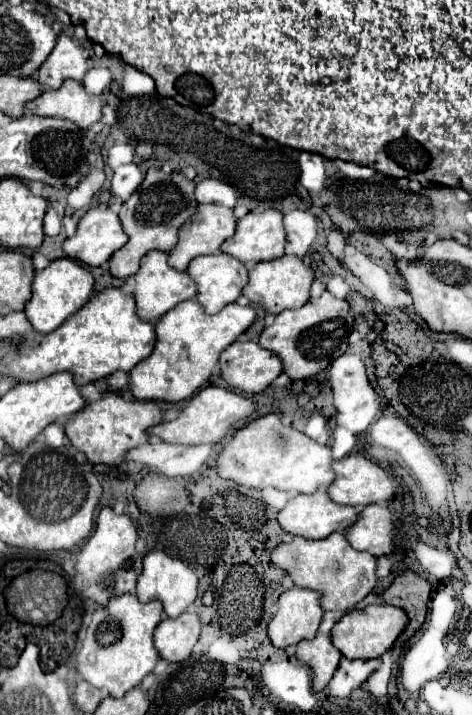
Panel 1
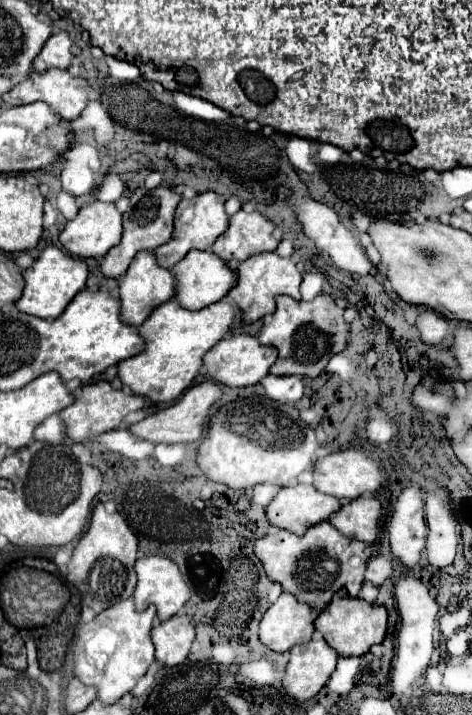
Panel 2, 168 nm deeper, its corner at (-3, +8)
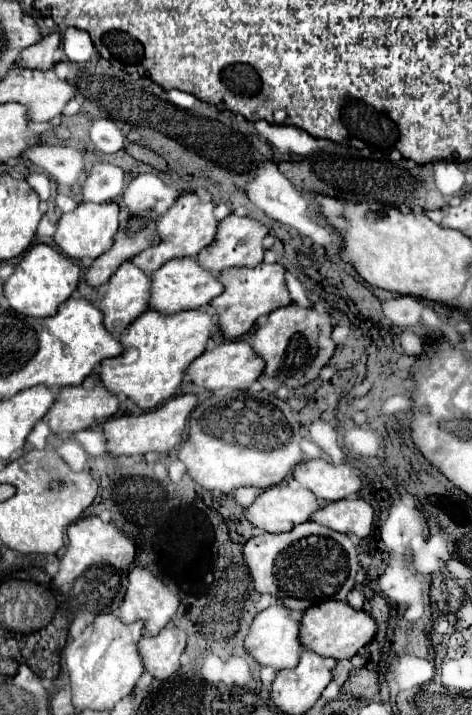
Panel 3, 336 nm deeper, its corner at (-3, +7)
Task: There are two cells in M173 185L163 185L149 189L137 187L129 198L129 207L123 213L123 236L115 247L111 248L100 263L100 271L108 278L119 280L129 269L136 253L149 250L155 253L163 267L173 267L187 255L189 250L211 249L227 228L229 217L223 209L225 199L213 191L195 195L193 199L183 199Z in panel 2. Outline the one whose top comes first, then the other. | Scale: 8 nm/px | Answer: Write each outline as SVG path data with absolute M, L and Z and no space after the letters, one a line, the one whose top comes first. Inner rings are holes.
M163 185L149 189L137 187L129 198L129 207L123 213L123 236L115 247L111 248L100 263L100 271L108 278L119 280L129 269L136 253L143 250L154 252L160 245L170 241L174 231L174 215L181 201L181 195L173 185Z
M213 191L195 195L193 199L180 201L174 215L174 231L170 241L154 249L158 262L163 267L173 270L173 267L187 255L189 250L211 249L216 239L229 228L230 220L227 213L225 213L225 209L223 209L223 203L225 203L225 199L221 195L217 195L217 193L213 193Z

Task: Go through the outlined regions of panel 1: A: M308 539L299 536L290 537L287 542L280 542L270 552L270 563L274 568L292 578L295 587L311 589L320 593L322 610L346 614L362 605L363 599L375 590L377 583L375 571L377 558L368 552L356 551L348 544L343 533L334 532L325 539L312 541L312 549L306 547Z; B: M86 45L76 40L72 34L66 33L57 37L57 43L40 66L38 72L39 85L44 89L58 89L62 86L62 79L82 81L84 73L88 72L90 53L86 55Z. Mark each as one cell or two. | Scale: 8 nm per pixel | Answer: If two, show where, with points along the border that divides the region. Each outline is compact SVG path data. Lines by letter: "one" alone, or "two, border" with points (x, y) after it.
A: one
B: one

